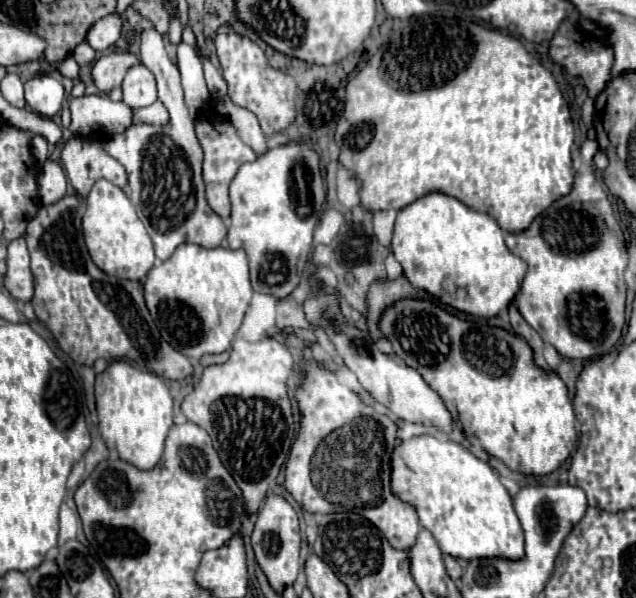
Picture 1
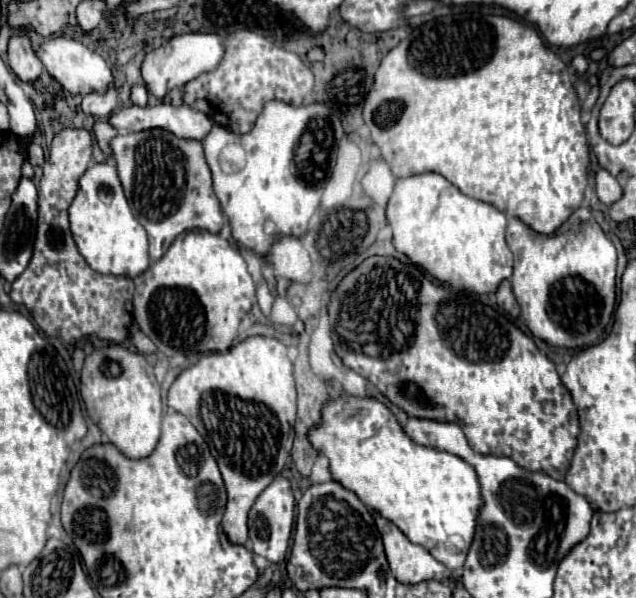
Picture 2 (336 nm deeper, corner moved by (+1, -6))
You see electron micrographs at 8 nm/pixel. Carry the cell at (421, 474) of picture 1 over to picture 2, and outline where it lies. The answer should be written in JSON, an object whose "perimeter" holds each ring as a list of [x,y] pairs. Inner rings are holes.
{"perimeter":[[[333,399],[321,415],[323,421],[309,431],[309,441],[327,455],[333,479],[395,523],[411,543],[427,547],[443,565],[463,567],[475,537],[479,507],[483,507],[475,469],[457,455],[413,443],[395,415],[377,399]]]}

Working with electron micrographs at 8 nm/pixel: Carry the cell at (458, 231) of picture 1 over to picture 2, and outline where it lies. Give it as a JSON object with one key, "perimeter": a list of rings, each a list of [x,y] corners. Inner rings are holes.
{"perimeter":[[[437,173],[399,179],[387,203],[387,223],[393,229],[393,245],[399,253],[457,291],[487,295],[511,279],[513,255],[505,243],[505,213],[463,195]]]}

